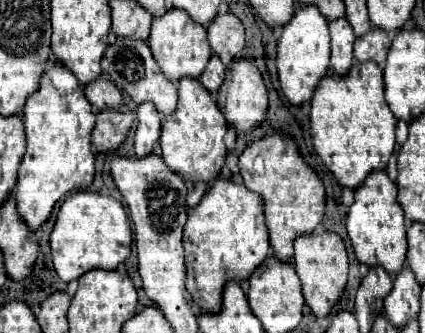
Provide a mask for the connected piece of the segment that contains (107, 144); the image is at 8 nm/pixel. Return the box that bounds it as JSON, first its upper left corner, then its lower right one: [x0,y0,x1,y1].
[91,110,133,154]

